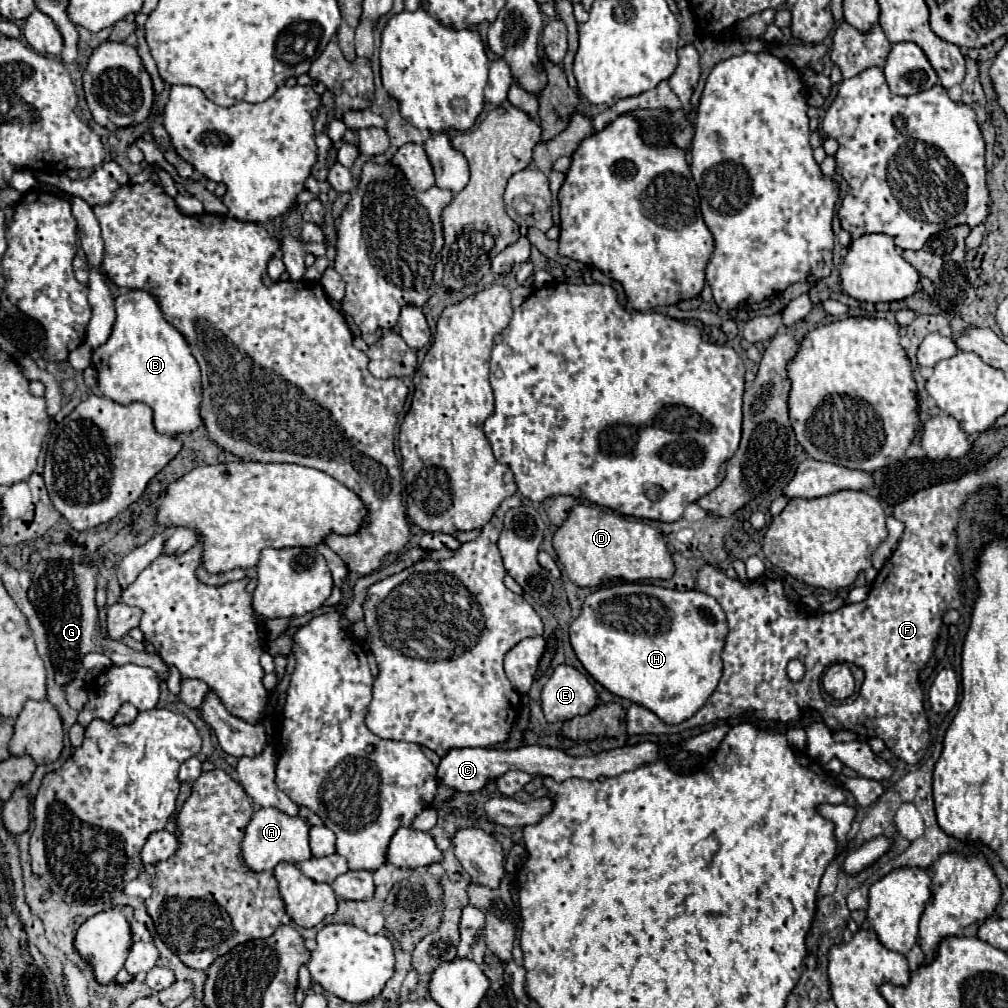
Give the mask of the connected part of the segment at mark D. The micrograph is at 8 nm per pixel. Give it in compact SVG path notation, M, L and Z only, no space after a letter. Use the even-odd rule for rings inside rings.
M576 505L554 533L554 549L570 581L578 587L600 587L614 579L644 581L670 579L674 575L672 555L654 527L644 521L614 515L612 511L604 513L598 505Z

